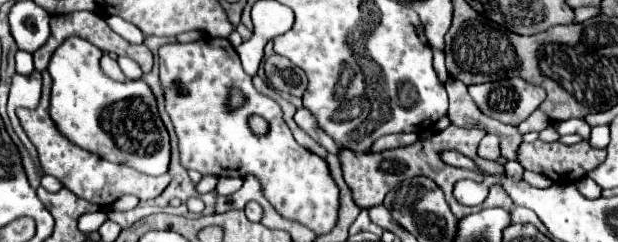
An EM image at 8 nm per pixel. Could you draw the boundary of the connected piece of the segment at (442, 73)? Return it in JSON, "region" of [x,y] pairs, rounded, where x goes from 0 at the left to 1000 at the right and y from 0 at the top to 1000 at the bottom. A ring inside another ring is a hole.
{"region":[[[701,202],[699,211],[702,285],[707,298],[710,331],[715,347],[720,347],[720,339],[727,326],[727,306],[720,269],[720,219],[706,202]]]}

